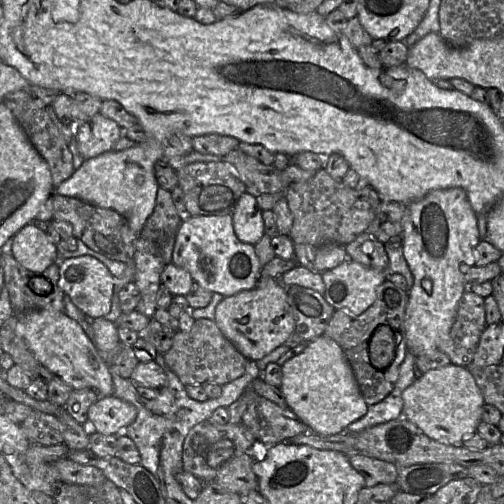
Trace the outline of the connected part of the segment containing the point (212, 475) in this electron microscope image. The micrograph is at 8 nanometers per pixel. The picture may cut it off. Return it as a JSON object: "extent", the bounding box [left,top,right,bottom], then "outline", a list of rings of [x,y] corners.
{"extent":[183,421,257,483],"outline":[[[204,421],[195,425],[183,443],[183,470],[191,473],[203,483],[214,482],[221,469],[234,458],[247,454],[257,438],[242,423],[213,425]]]}

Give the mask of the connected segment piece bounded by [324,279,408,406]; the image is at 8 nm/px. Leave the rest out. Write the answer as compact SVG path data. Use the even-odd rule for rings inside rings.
M386 279L379 286L375 301L363 313L360 315L351 315L341 310L335 310L325 329L324 334L335 340L342 348L353 370L361 394L368 406L384 400L393 391L397 382L400 365L408 352L404 327L407 302L407 292ZM380 325L388 325L393 329L395 343L397 345L396 356L391 365L384 371L378 370L372 366L369 357L371 337L376 328Z

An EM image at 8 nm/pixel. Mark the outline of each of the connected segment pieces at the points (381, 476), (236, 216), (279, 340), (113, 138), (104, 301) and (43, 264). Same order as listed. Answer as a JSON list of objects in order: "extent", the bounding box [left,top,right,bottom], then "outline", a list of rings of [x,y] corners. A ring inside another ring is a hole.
[{"extent":[348,454,399,487],"outline":[[[363,454],[351,455],[348,459],[353,468],[364,477],[366,487],[393,484],[397,481],[399,467],[393,463]]]},{"extent":[231,194,265,245],"outline":[[[251,194],[240,196],[231,216],[235,235],[241,242],[255,245],[265,234],[262,211]]]},{"extent":[214,278,295,361],"outline":[[[259,278],[253,289],[224,297],[216,306],[214,322],[224,337],[249,361],[261,360],[275,348],[284,345],[295,332],[286,287],[274,278]]]},{"extent":[74,112,123,160],"outline":[[[100,112],[74,128],[78,151],[85,160],[112,150],[123,132],[115,121]]]},{"extent":[59,256,114,319],"outline":[[[91,256],[69,258],[59,265],[60,289],[84,315],[95,319],[111,310],[114,279],[107,267]]]},{"extent":[11,223,56,272],"outline":[[[32,223],[25,225],[13,236],[11,253],[24,268],[42,272],[56,261],[56,245]]]}]

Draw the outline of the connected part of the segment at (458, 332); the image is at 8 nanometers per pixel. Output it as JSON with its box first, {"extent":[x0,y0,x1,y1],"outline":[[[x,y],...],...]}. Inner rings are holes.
{"extent":[439,289,486,367],"outline":[[[466,289],[458,304],[456,319],[439,350],[450,358],[452,364],[467,367],[486,327],[484,298]]]}

